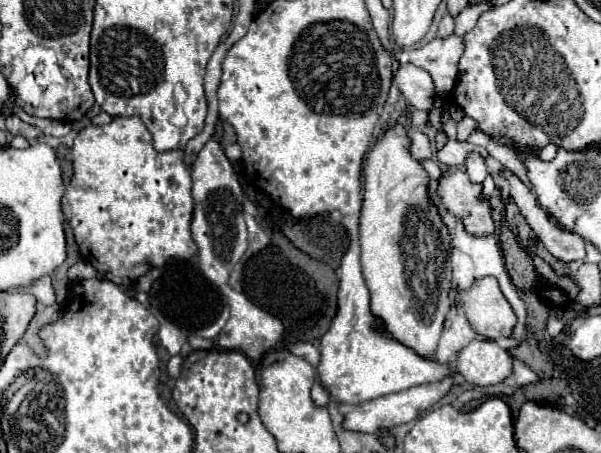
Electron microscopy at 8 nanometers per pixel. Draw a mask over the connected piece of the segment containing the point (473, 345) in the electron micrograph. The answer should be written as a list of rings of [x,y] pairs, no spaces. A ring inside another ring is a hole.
[[[473,339],[457,353],[457,371],[467,383],[489,387],[511,375],[513,359],[491,339]]]

